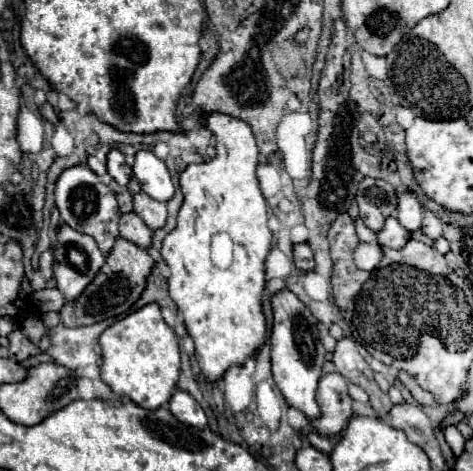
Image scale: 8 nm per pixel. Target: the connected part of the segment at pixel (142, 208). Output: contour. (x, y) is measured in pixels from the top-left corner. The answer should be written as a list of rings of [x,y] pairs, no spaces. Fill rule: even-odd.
[[[137,193],[133,197],[135,201],[135,213],[147,223],[149,229],[161,229],[167,221],[167,205],[161,201],[155,201],[153,197],[145,195],[145,193]]]

